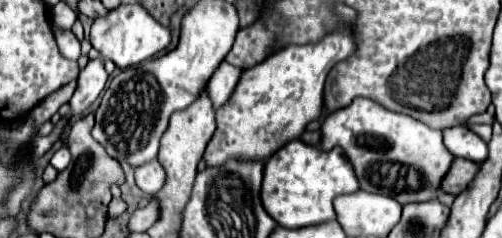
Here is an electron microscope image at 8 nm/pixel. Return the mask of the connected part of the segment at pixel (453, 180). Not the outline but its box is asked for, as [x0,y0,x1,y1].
[441,158,479,194]

